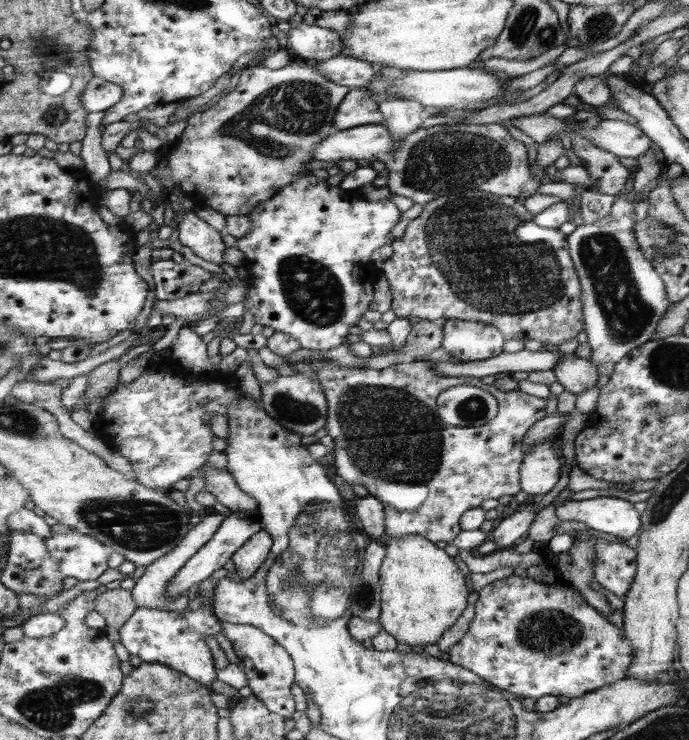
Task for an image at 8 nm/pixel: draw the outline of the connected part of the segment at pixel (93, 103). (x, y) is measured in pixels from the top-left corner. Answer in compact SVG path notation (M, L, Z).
M94 77L84 90L82 102L88 113L108 111L122 100L122 88L118 84Z

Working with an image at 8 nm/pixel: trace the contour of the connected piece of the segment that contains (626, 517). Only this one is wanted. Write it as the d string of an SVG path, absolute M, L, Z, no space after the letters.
M600 496L586 500L564 500L561 505L555 509L555 514L559 520L576 520L584 522L588 528L607 532L624 540L631 536L636 536L641 530L641 514L634 508L634 503L619 498Z

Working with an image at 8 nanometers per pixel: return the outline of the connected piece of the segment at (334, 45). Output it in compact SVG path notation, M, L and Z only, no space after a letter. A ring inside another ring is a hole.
M292 24L288 36L282 37L290 52L298 54L299 60L320 62L329 60L343 52L341 35L332 29L314 24Z

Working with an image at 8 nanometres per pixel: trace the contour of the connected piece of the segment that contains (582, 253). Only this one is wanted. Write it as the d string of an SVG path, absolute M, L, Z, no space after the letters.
M656 146L649 152L640 156L638 161L640 168L633 174L631 198L616 197L611 208L612 220L606 224L578 225L576 229L566 237L568 250L573 260L576 274L581 282L583 304L583 329L589 338L588 344L592 347L589 362L594 366L600 366L605 362L615 362L626 358L626 355L654 338L659 320L666 314L671 305L667 295L665 282L654 268L650 260L646 260L641 247L633 235L634 217L637 216L635 205L644 200L644 190L650 182L654 182L662 173L660 158L656 157Z

